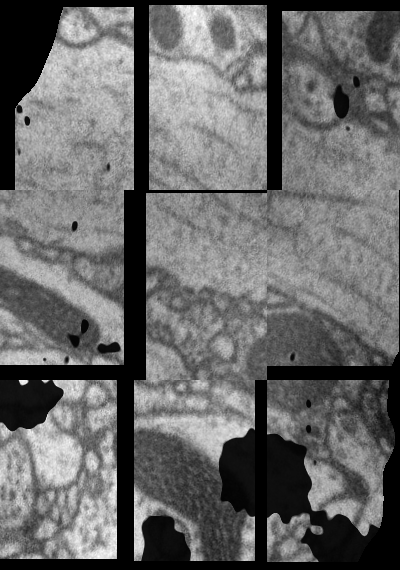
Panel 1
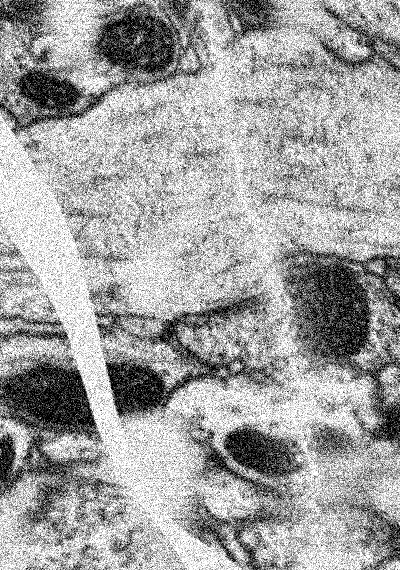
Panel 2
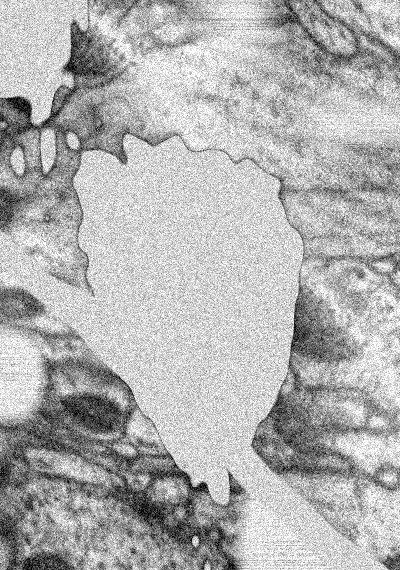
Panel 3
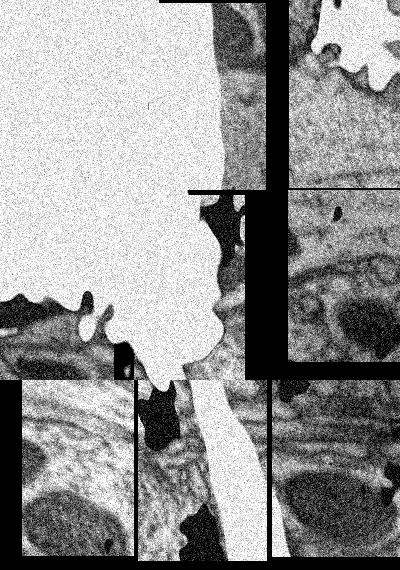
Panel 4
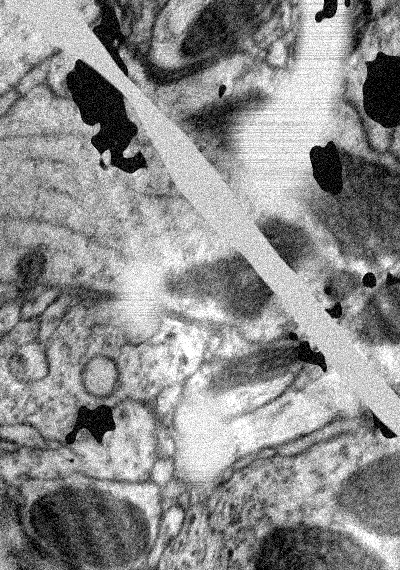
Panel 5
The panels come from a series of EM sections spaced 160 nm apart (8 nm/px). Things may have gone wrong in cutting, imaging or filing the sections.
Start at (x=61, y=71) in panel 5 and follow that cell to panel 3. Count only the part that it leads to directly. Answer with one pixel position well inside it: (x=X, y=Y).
(x=334, y=36)

